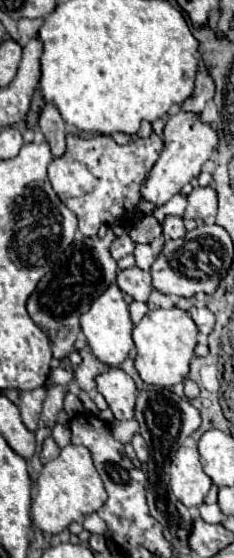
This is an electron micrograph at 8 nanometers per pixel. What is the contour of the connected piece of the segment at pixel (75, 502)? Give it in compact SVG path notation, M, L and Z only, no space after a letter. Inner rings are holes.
M67 445L61 449L61 455L53 461L49 461L39 479L37 479L37 497L31 503L31 515L35 527L47 533L61 533L69 527L69 523L79 521L95 511L101 509L101 505L107 501L107 491L103 487L103 481L93 465L91 453L83 445Z

